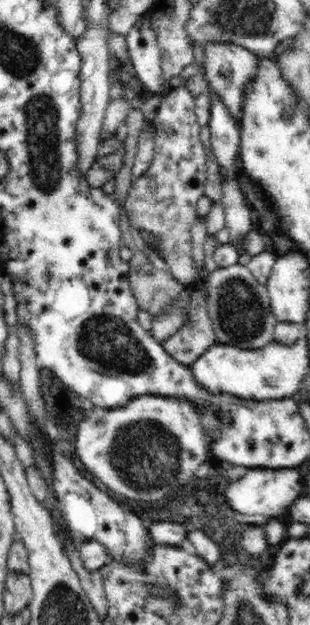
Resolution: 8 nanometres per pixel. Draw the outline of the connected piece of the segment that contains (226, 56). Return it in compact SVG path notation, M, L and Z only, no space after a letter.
M210 41L210 43L204 43L203 47L205 55L204 77L240 126L246 83L250 83L250 79L254 79L254 75L258 71L258 58L256 58L256 54L233 43L211 43Z

